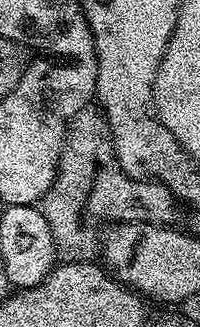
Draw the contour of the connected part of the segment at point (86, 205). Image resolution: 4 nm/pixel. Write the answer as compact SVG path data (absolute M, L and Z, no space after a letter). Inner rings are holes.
M95 104L81 108L81 112L73 116L67 126L55 179L49 192L45 192L41 199L49 232L53 232L55 257L63 262L89 262L96 257L101 246L97 235L102 222L171 224L176 221L175 194L164 182L130 178L115 159L115 149L111 146L111 135L105 129L106 125L106 114Z

